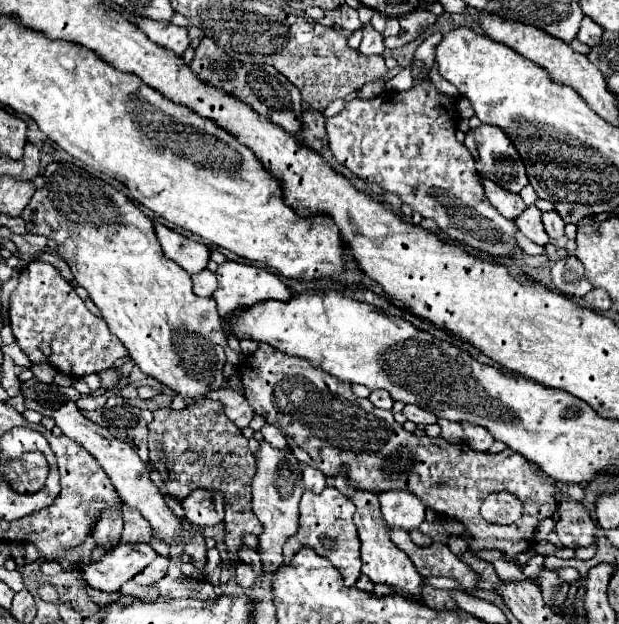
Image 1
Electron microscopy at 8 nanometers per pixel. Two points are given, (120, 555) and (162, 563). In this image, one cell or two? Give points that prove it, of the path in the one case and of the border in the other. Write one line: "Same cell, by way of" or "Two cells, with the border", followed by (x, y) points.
Two cells, with the border (133, 579), (135, 576), (137, 576), (137, 574), (140, 574), (151, 562), (153, 562), (153, 560), (155, 560), (155, 558), (157, 558), (158, 555)

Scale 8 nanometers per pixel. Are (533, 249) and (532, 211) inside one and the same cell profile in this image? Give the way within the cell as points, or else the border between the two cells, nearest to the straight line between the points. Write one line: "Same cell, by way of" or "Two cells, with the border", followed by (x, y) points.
Two cells, with the border (518, 229), (523, 234), (525, 234), (527, 238), (530, 238), (533, 242), (535, 242), (535, 244), (538, 244), (539, 246), (543, 247)

